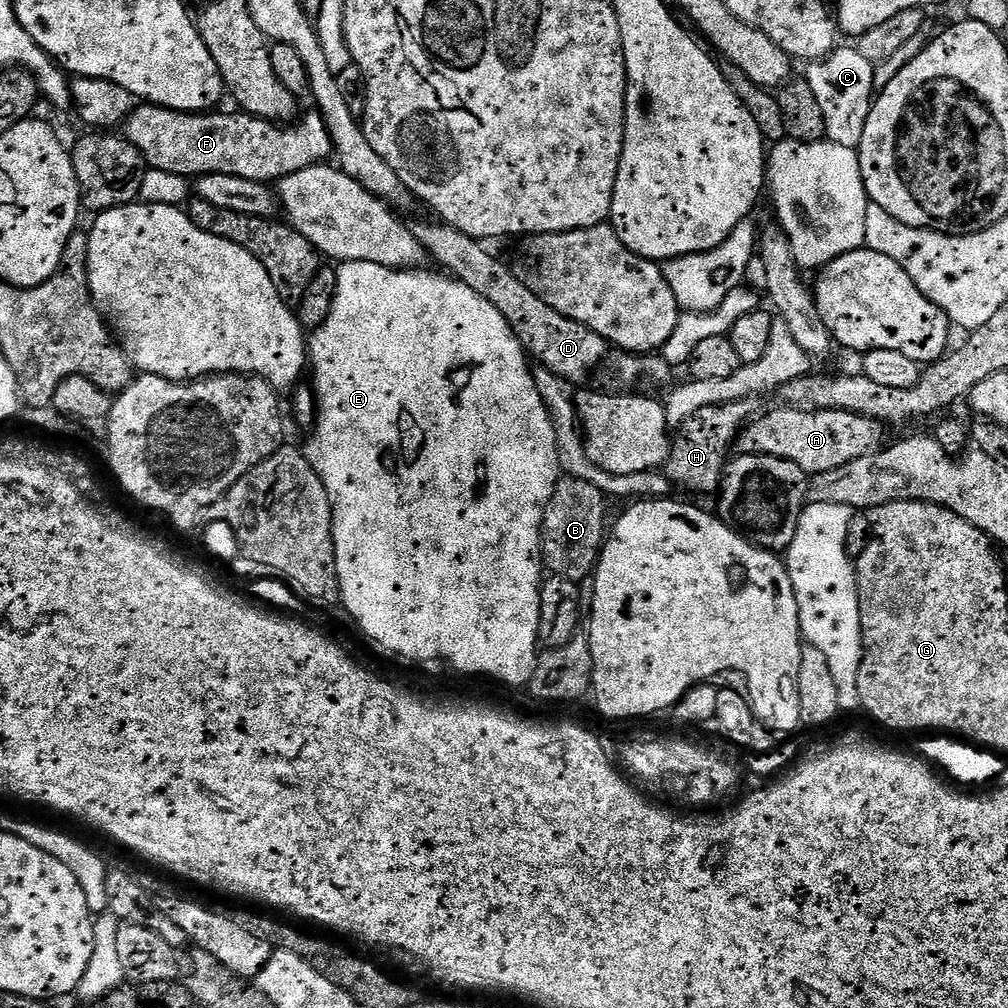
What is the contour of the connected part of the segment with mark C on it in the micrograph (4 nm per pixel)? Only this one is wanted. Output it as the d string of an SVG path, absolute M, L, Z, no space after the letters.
M854 46L837 47L835 52L824 59L809 63L807 68L808 85L822 105L822 118L826 118L827 139L834 144L859 149L862 130L866 130L866 118L870 118L874 103L877 69L870 62L866 62L866 58L862 58L862 54L858 54Z

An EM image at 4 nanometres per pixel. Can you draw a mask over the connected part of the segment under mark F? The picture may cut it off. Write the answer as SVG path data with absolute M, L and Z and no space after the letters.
M144 102L133 107L122 125L122 135L142 153L151 171L185 178L230 174L268 184L327 161L327 156L333 155L332 139L319 111L311 110L295 122L285 124L263 120L243 110L220 111L175 112Z

